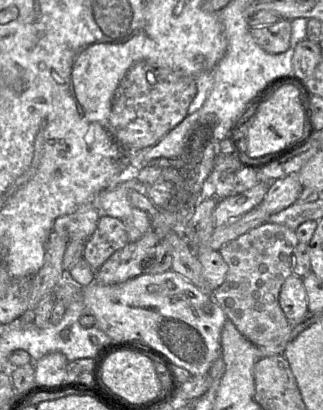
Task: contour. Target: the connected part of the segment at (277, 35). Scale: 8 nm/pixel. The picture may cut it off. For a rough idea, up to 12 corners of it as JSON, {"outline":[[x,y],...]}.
{"outline":[[280,19],[250,34],[266,52],[290,45],[291,21]]}

